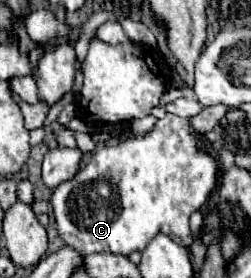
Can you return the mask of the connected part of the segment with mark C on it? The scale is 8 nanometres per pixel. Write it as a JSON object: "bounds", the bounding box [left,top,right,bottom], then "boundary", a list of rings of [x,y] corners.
{"bounds":[50,113,216,255],"boundary":[[[166,113],[166,117],[158,119],[156,127],[144,137],[126,139],[124,143],[98,149],[74,179],[52,189],[50,203],[54,207],[58,233],[66,245],[86,255],[102,251],[130,255],[132,251],[142,251],[158,233],[164,233],[176,243],[190,247],[192,241],[188,219],[192,211],[200,209],[206,203],[208,195],[216,187],[216,173],[216,159],[196,147],[196,141],[190,135],[190,123],[182,117]]]}

